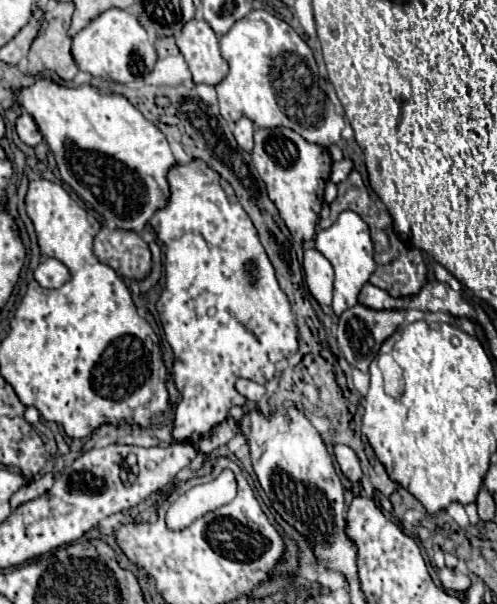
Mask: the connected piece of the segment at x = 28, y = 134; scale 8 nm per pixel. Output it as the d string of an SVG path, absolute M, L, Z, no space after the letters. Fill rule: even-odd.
M21 112L21 116L19 116L19 120L17 120L17 130L19 130L19 136L21 136L21 140L25 142L25 144L29 144L29 146L37 146L43 138L41 138L41 134L39 134L39 130L37 130L37 124L35 122L31 122L33 118L27 114L27 112ZM33 134L37 134L37 138L33 138Z

